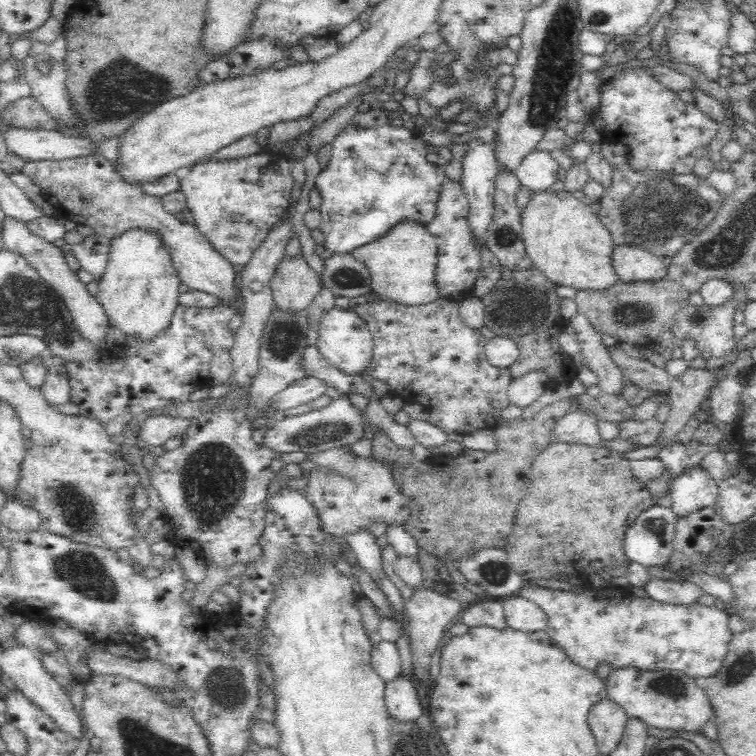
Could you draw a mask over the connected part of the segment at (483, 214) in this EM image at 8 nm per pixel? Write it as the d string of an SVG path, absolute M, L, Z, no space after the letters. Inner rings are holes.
M470 140L464 145L466 145L466 152L464 152L461 160L463 173L460 181L469 200L470 230L476 238L484 238L494 214L495 178L502 168L498 163L498 157L495 155L494 146L486 145L484 140Z

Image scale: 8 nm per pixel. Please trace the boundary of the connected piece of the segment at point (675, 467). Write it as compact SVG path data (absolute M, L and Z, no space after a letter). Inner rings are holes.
M696 442L673 443L670 446L664 446L656 457L664 465L664 470L668 470L670 476L675 479L682 474L682 471L698 466L700 460L712 451L714 446L705 446Z

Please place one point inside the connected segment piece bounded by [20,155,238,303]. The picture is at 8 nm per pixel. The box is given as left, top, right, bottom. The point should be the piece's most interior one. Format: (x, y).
(89, 190)

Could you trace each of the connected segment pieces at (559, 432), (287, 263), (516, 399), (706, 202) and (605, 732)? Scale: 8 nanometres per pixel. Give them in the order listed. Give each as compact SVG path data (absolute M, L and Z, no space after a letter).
M584 407L572 415L564 415L549 433L550 445L576 444L599 447L603 439L597 423L597 416Z
M284 254L275 269L268 280L275 306L290 312L308 309L322 288L320 276L302 256L290 258Z
M542 370L528 372L526 376L514 379L507 393L509 405L528 408L546 392L548 382L549 377Z
M602 142L597 149L604 155L612 168L610 186L604 189L597 217L610 231L614 245L632 245L646 249L655 257L663 258L667 263L681 248L688 244L712 219L722 206L723 196L702 176L692 173L672 171L654 171L650 167L634 169L630 165L629 148L621 142Z
M608 697L590 708L587 723L594 735L598 754L609 755L618 746L629 719L625 710Z

